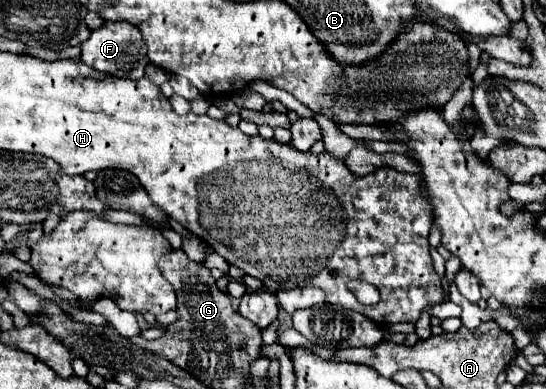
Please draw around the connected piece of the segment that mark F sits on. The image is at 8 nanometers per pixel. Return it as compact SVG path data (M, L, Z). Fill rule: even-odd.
M105 21L101 29L91 31L91 37L81 45L81 61L87 63L89 67L111 73L111 75L121 75L129 79L141 79L145 75L145 67L149 65L147 59L147 45L135 25L129 25L125 21Z

